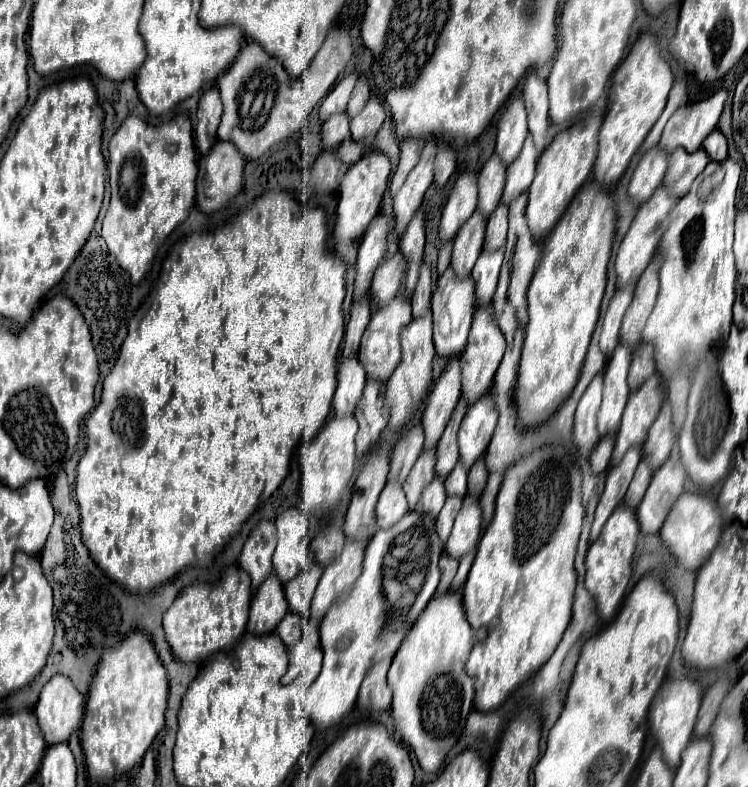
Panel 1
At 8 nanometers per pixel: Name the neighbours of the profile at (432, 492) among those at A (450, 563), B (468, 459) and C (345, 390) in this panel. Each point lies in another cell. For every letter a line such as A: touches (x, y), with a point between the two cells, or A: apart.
A: apart
B: apart
C: apart

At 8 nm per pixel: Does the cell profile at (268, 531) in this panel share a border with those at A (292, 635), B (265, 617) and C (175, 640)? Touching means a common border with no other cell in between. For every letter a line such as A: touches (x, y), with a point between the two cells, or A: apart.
A: apart
B: touches (262, 582)
C: touches (245, 572)

